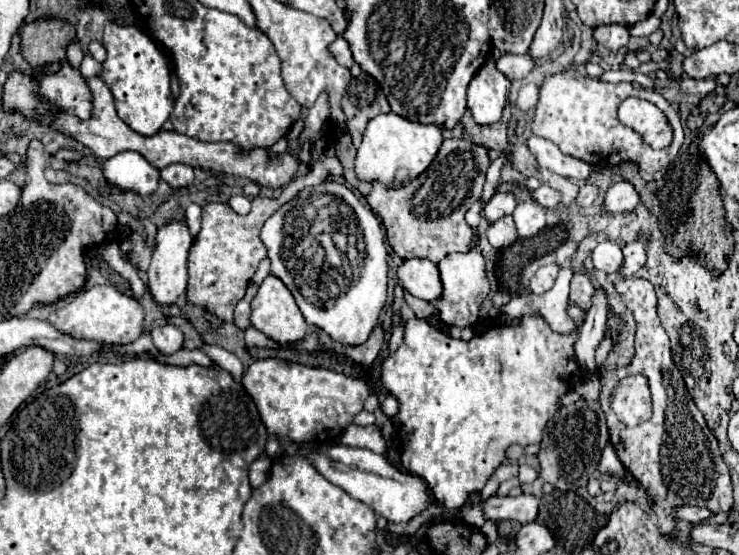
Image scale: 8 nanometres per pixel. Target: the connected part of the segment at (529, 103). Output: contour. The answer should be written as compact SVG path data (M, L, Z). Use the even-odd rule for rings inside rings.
M536 83L524 85L524 87L520 89L520 93L518 93L518 99L516 99L518 109L528 111L530 107L534 107L536 101L538 101L538 93L540 93L540 85L536 85Z

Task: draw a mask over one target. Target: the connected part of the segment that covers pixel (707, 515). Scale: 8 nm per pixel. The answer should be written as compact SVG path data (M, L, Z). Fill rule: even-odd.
M678 505L674 507L674 517L688 521L688 523L704 523L712 519L712 511L704 507L692 507L692 505Z

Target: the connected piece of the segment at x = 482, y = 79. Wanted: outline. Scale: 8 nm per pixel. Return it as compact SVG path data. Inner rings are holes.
M490 59L474 75L468 87L468 109L480 125L492 125L500 121L502 109L508 101L510 81L496 69L496 63Z

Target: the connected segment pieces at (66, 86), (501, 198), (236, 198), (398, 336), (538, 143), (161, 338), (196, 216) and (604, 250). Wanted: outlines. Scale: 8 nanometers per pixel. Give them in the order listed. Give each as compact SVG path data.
M62 65L58 73L44 75L40 91L44 99L50 101L52 105L70 111L80 119L90 117L90 109L92 109L90 89L86 87L86 81L82 79L78 69L70 65Z
M498 191L486 203L486 207L484 207L484 219L488 223L496 223L500 217L512 215L516 205L518 205L518 199L516 199L516 195L512 191Z
M232 195L230 201L228 201L228 205L230 205L236 213L240 213L240 215L246 215L246 213L250 211L250 199L248 199L246 195Z
M398 325L398 327L394 327L394 331L392 331L392 335L390 335L388 351L390 351L390 353L394 353L394 351L400 347L402 339L404 339L404 325Z
M532 135L528 139L528 149L532 151L532 155L540 163L540 167L544 167L556 175L576 179L576 181L586 181L594 173L594 169L588 163L562 155L562 151L558 151L558 147L554 143L550 143L548 139Z
M160 325L160 327L154 327L150 331L152 339L154 339L154 345L160 353L166 353L166 355L172 355L176 353L178 349L184 347L184 335L180 329L176 329L174 325Z
M192 203L186 209L185 216L191 235L196 237L201 228L202 208L199 205Z
M604 241L600 243L594 253L592 253L594 267L606 273L618 273L624 265L624 255L622 255L622 245L616 241Z

